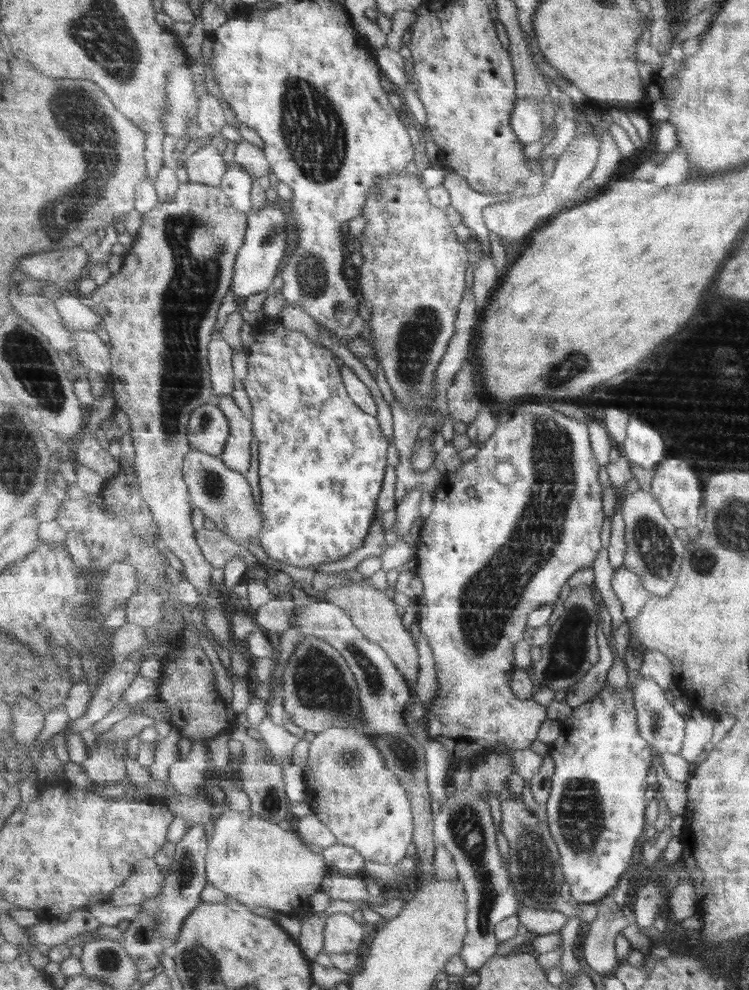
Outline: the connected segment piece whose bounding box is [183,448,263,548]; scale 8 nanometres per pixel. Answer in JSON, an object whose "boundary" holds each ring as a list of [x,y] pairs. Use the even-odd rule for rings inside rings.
{"boundary":[[[193,448],[187,453],[186,460],[184,461],[183,474],[188,484],[188,489],[190,490],[192,504],[201,509],[206,518],[214,520],[218,530],[225,532],[235,542],[238,542],[240,545],[245,545],[247,548],[249,548],[249,544],[253,540],[261,545],[259,535],[261,535],[261,529],[263,529],[262,512],[259,510],[260,506],[255,503],[251,484],[247,482],[244,474],[231,470],[221,456],[213,456],[202,450]]]}

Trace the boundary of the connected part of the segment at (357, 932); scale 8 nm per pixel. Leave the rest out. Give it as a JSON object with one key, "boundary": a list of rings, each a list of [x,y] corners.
{"boundary":[[[335,913],[329,916],[324,930],[324,952],[345,954],[356,951],[365,940],[365,930],[351,914]]]}

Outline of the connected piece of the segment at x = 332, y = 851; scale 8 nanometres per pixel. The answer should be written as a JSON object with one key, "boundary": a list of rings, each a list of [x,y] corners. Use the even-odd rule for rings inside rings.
{"boundary":[[[337,842],[324,849],[322,854],[327,860],[330,873],[335,875],[364,874],[365,858],[353,846]]]}

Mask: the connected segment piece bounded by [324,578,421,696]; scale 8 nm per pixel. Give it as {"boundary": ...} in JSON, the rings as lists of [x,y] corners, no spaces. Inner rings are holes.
{"boundary":[[[369,578],[360,581],[350,580],[350,583],[327,589],[324,593],[329,602],[347,611],[355,626],[360,628],[369,640],[376,642],[385,649],[385,652],[391,657],[395,666],[404,674],[410,684],[413,696],[418,696],[418,678],[421,674],[418,642],[415,642],[409,631],[405,630],[403,620],[397,612],[397,606],[393,603],[393,599],[389,598],[385,591],[373,586]]]}

